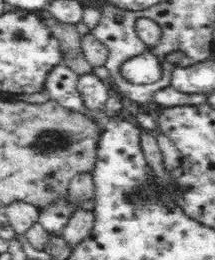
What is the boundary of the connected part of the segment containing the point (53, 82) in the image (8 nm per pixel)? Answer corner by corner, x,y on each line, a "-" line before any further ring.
65,65
57,66
47,77
46,90
51,99
73,112
79,112
89,117
91,110
83,102
77,86
78,74

